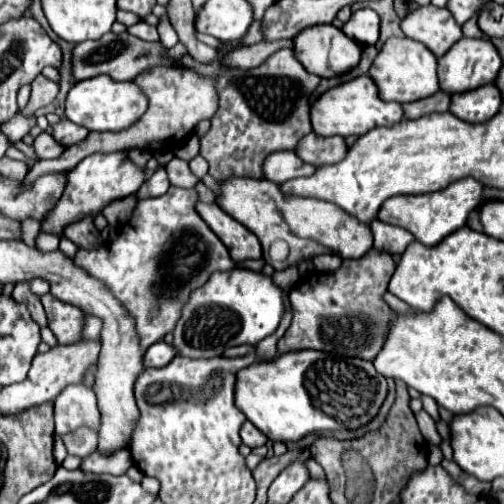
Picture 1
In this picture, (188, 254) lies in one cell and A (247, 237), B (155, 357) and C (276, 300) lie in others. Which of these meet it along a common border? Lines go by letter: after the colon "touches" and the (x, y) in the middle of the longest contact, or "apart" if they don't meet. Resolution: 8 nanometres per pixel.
A: touches (214, 232)
B: touches (154, 343)
C: touches (198, 288)

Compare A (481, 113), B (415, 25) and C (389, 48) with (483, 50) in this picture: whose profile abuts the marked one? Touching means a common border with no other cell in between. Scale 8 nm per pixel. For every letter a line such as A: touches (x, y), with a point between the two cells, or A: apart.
A: touches (472, 89)
B: touches (451, 47)
C: touches (436, 74)

